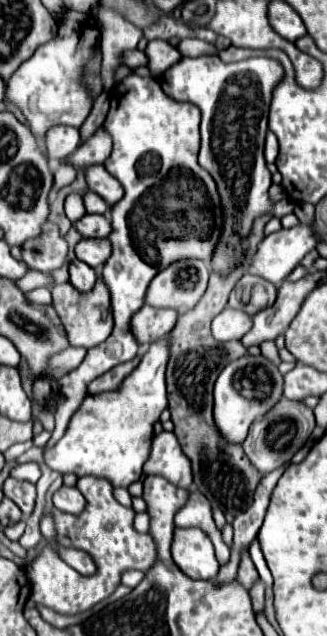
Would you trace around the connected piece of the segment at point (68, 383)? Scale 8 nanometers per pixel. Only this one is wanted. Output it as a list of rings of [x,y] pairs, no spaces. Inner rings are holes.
[[[130,72],[120,84],[114,86],[110,94],[110,112],[104,122],[104,130],[112,136],[114,148],[110,158],[106,160],[104,168],[118,178],[118,182],[124,188],[124,196],[120,202],[116,202],[110,208],[110,220],[112,220],[112,256],[106,260],[102,268],[102,280],[110,290],[112,298],[112,314],[114,314],[114,330],[102,344],[88,350],[84,362],[66,374],[62,380],[58,380],[60,392],[66,396],[66,402],[56,408],[56,428],[52,432],[52,438],[48,442],[54,444],[54,440],[60,440],[66,432],[66,426],[72,418],[72,414],[80,408],[82,400],[88,396],[86,388],[88,384],[102,376],[104,372],[112,370],[118,364],[124,364],[128,360],[134,360],[138,356],[138,340],[134,338],[130,330],[132,316],[144,306],[146,290],[150,280],[164,268],[168,268],[178,258],[200,258],[210,260],[210,252],[214,250],[214,240],[218,240],[220,222],[222,222],[222,208],[218,204],[218,192],[214,180],[208,176],[204,168],[198,164],[198,150],[200,150],[200,110],[194,104],[188,102],[176,102],[170,100],[158,80],[154,78],[142,78],[134,72]]]

